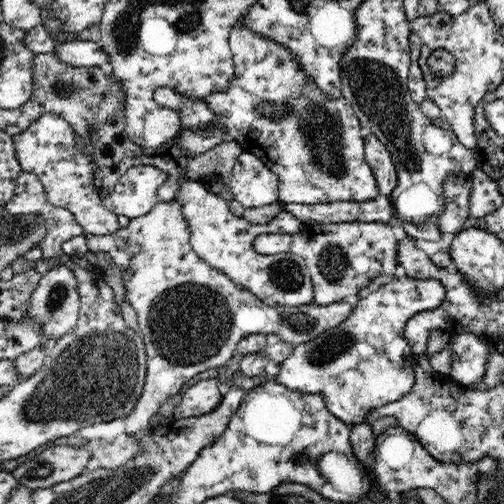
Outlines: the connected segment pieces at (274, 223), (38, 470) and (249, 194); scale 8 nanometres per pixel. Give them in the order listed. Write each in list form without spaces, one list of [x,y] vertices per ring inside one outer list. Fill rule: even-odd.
[[[184,180],[178,188],[175,196],[176,201],[182,205],[182,214],[186,217],[188,228],[190,229],[190,245],[196,251],[196,254],[203,261],[218,270],[226,277],[232,279],[234,285],[240,286],[245,290],[249,290],[257,298],[260,298],[263,303],[269,306],[281,305],[282,307],[296,307],[301,305],[310,305],[314,302],[314,286],[312,278],[305,260],[296,253],[282,254],[260,254],[253,247],[253,242],[256,236],[261,234],[294,234],[303,226],[303,222],[296,218],[288,209],[280,212],[270,222],[266,224],[251,224],[244,219],[243,216],[236,216],[230,210],[228,201],[217,195],[211,184],[204,181]]]
[[[76,442],[70,445],[57,445],[39,449],[37,455],[17,466],[12,473],[18,479],[18,484],[20,485],[27,486],[33,490],[48,488],[59,482],[66,482],[80,476],[91,457],[86,448],[78,446]]]
[[[243,152],[236,159],[227,183],[233,199],[246,208],[260,208],[279,201],[278,175],[254,154]]]

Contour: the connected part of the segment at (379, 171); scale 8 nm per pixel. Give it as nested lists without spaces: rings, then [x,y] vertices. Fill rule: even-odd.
[[[365,132],[364,156],[377,180],[379,194],[389,198],[398,184],[396,167],[390,151],[374,135]]]

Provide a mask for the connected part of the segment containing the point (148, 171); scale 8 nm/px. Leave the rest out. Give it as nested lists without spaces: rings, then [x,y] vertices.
[[[152,165],[129,168],[112,191],[101,192],[102,201],[116,216],[122,214],[130,219],[144,216],[159,203],[156,194],[166,179],[167,174]]]

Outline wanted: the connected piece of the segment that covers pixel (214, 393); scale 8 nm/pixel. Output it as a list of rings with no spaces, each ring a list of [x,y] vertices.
[[[205,379],[187,388],[182,395],[172,419],[188,421],[191,417],[203,416],[214,412],[221,403],[223,395],[218,391],[218,379]]]

